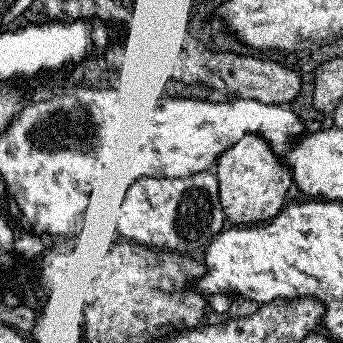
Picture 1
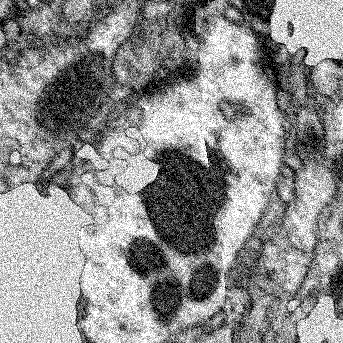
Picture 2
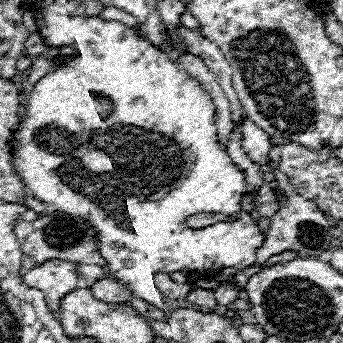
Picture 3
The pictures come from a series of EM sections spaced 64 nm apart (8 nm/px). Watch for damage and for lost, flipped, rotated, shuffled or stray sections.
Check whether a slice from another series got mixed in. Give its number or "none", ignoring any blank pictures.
1

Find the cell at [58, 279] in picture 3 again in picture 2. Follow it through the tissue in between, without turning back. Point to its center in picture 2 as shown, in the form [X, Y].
[287, 267]

